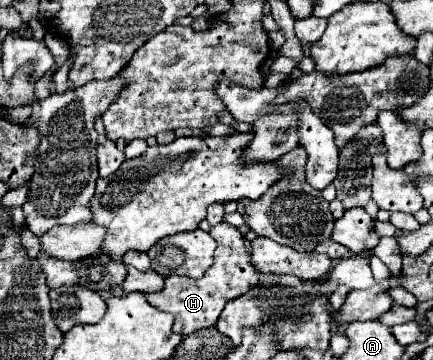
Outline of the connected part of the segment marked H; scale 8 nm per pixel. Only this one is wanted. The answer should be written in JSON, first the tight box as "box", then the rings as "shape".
{"box":[145,223,259,337],"shape":[[[219,223],[219,225],[211,227],[209,235],[217,241],[215,263],[201,279],[169,275],[169,277],[165,277],[165,287],[159,293],[145,293],[147,301],[153,303],[153,307],[157,307],[159,311],[167,311],[175,317],[173,331],[183,337],[191,335],[193,331],[213,327],[227,301],[237,299],[239,295],[245,295],[249,291],[249,287],[259,285],[257,271],[249,263],[249,253],[245,249],[243,235],[239,233],[239,229],[229,223]]]}

